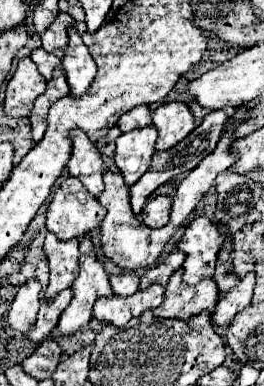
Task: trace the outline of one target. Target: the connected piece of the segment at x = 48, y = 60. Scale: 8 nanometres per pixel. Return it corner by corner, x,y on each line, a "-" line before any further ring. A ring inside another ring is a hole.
35,49
29,57
31,57
33,63
39,67
39,73
49,81
53,69
55,69
57,65
61,65
61,57
63,57
63,53
61,53
61,51
47,53
47,51
43,51
43,49

